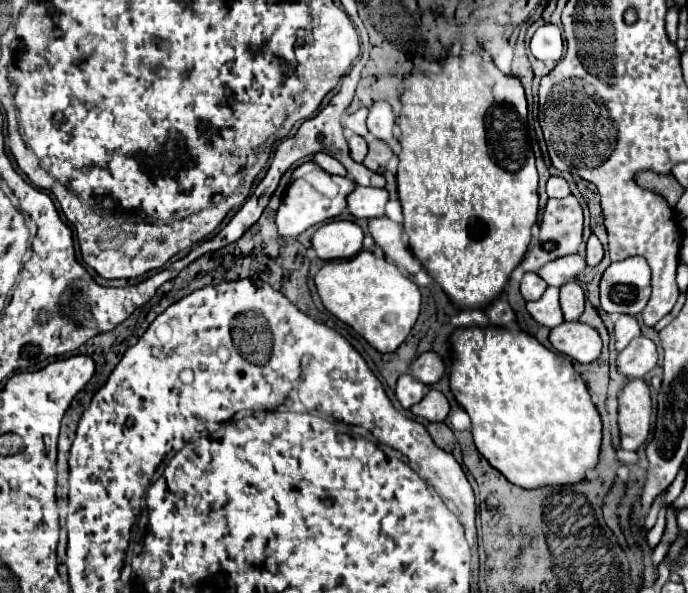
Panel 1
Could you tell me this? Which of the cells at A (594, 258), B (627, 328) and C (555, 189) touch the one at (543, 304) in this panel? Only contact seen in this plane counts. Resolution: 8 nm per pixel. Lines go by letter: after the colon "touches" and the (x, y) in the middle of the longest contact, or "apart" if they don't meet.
A: apart
B: apart
C: apart

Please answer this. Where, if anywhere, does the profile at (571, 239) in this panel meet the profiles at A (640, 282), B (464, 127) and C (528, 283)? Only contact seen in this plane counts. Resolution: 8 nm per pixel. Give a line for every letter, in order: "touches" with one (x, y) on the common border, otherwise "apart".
A: apart
B: touches (524, 256)
C: touches (529, 271)

